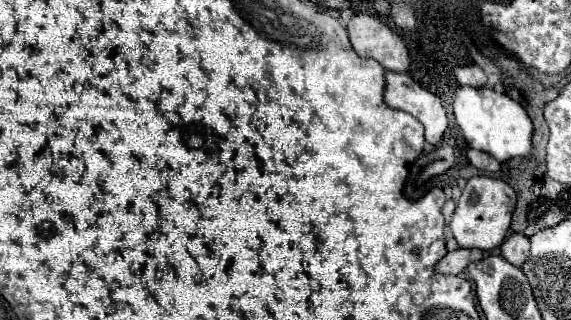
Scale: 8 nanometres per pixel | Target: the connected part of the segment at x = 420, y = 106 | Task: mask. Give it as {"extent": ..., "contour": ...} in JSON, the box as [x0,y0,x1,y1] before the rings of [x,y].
{"extent":[386,72,448,144],"contour":[[[386,72],[386,102],[420,120],[426,130],[426,142],[436,144],[442,138],[448,126],[442,100],[414,82],[410,74]]]}

